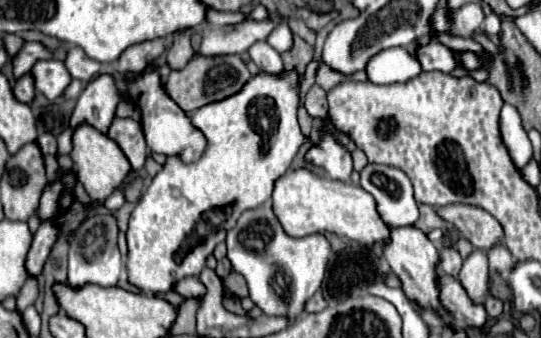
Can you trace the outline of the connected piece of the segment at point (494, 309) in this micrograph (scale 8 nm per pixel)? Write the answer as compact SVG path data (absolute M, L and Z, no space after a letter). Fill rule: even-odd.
M489 296L487 302L485 302L485 308L487 308L487 314L489 314L491 318L499 318L501 312L503 312L503 302L501 302L499 298Z

